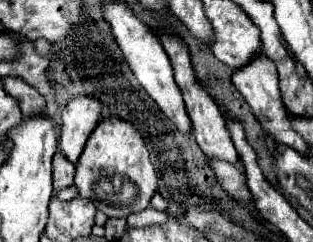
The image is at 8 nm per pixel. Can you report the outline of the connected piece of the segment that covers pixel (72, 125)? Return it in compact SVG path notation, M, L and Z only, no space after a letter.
M78 96L70 100L62 110L62 132L58 148L72 164L78 162L90 132L100 120L100 108L100 102L96 102L94 98Z

